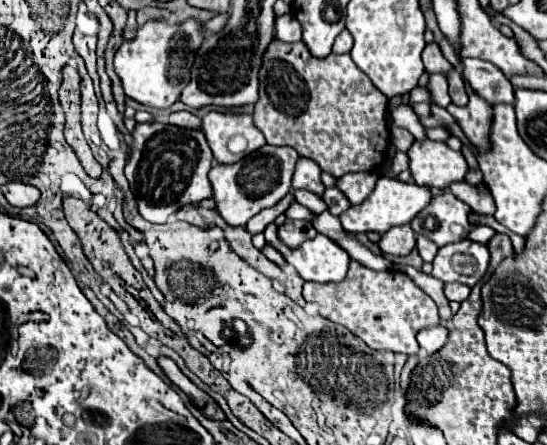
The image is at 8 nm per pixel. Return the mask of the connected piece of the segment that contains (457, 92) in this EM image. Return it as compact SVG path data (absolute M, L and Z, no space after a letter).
M451 68L451 70L447 72L447 82L449 82L449 96L451 96L453 104L465 106L467 100L469 100L469 96L467 96L467 92L465 92L463 78L461 78L461 74L459 74L457 68Z

